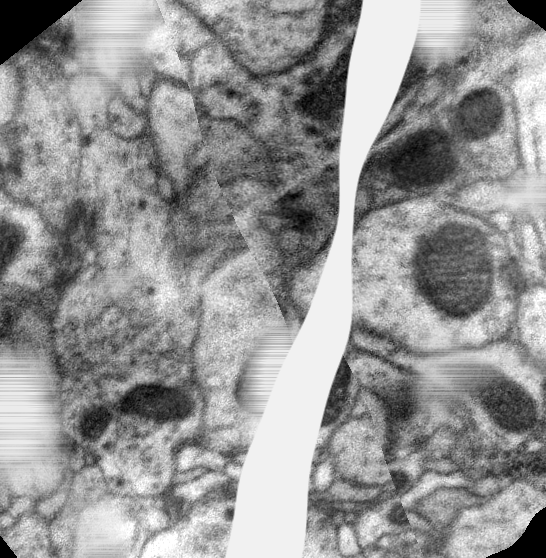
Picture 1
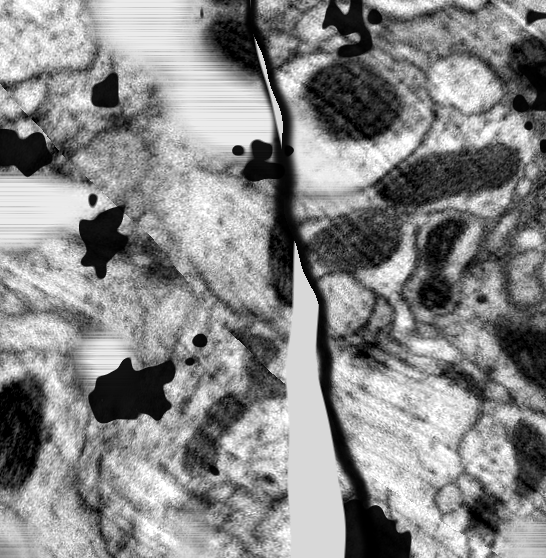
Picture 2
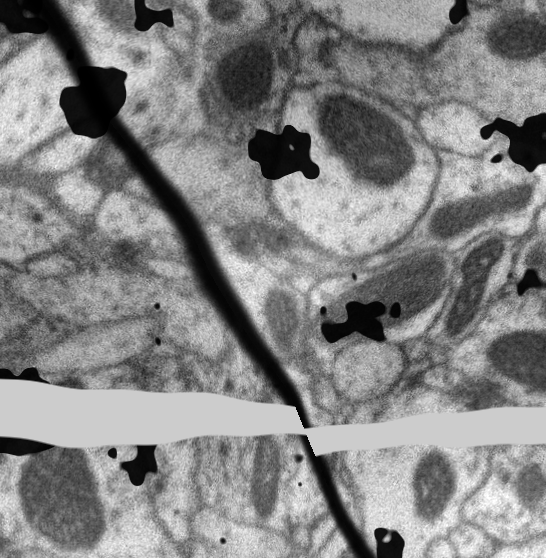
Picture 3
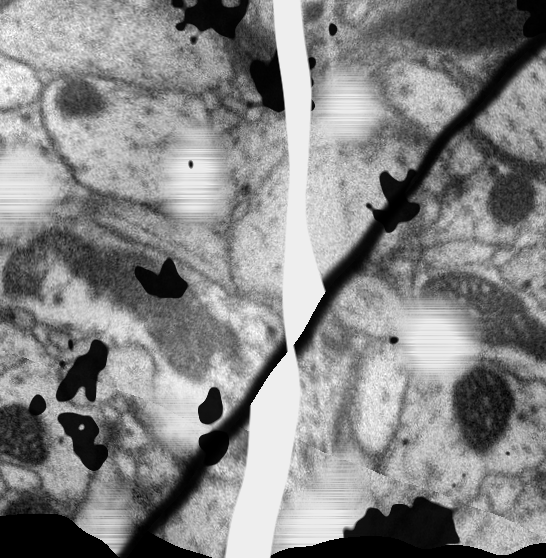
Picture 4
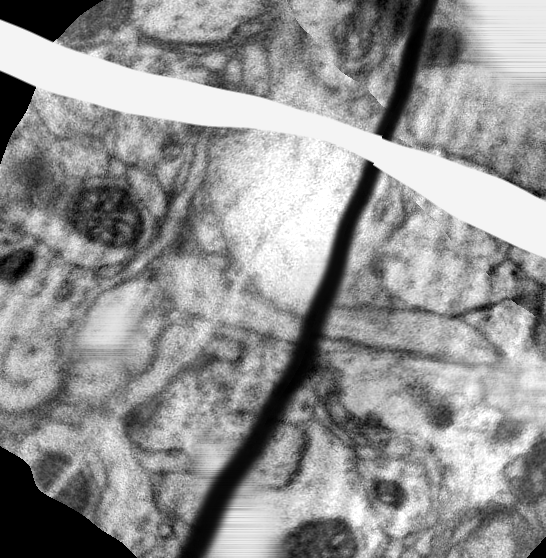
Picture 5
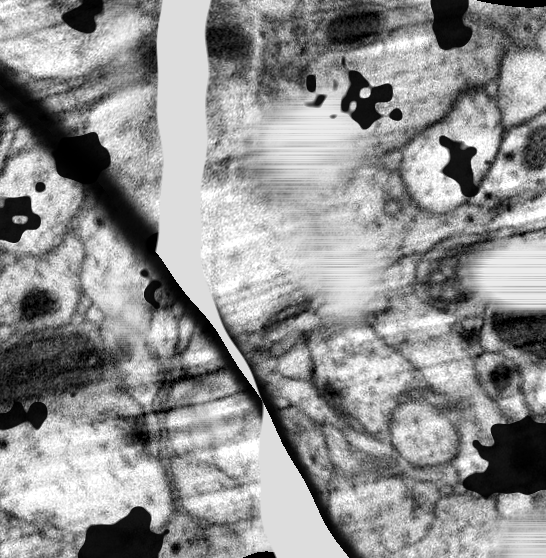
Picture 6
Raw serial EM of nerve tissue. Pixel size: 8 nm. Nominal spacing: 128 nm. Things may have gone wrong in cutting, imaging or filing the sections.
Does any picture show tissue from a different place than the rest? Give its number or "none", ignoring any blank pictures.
none

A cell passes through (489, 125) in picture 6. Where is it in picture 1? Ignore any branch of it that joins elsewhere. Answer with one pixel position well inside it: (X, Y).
(423, 276)

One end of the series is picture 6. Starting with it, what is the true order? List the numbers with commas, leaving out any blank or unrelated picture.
6, 5, 4, 3, 2, 1

